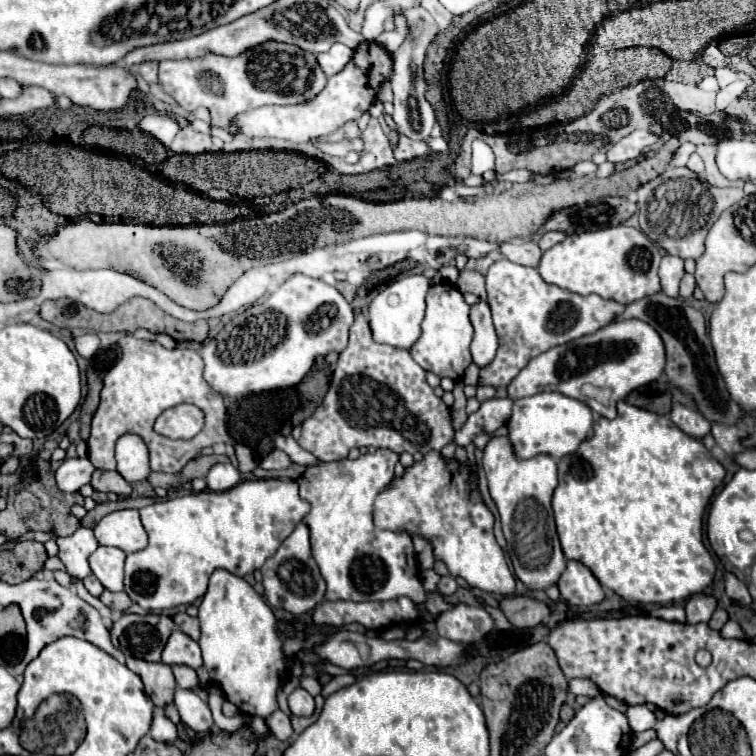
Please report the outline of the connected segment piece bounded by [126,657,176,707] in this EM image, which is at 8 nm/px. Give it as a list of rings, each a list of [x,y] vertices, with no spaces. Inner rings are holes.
[[[128,657],[126,665],[130,671],[134,671],[144,681],[146,695],[154,701],[156,707],[166,707],[168,703],[172,703],[176,679],[168,665],[150,663],[150,661],[134,659],[134,657]]]

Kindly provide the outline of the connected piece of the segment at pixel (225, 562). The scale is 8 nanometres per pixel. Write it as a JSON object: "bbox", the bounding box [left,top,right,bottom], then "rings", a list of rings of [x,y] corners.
{"bbox":[124,479,310,611],"rings":[[[250,479],[222,493],[202,491],[146,505],[140,509],[140,517],[150,543],[146,549],[128,555],[124,569],[124,591],[146,611],[190,605],[196,599],[204,597],[208,579],[214,569],[226,569],[240,577],[260,569],[308,511],[310,503],[300,499],[296,481],[284,479]]]}

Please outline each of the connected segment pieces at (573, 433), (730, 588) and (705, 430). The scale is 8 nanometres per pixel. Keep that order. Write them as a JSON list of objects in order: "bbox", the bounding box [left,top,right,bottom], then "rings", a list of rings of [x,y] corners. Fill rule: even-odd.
[{"bbox":[508,393,592,459],"rings":[[[538,393],[534,397],[514,401],[512,417],[508,421],[508,437],[520,459],[530,459],[540,453],[560,459],[574,453],[582,441],[592,437],[592,423],[592,409],[584,401],[566,397],[562,393]]]},{"bbox":[726,573,752,605],"rings":[[[726,573],[726,595],[732,599],[732,601],[738,601],[742,605],[750,605],[752,603],[752,597],[748,593],[748,587],[738,581],[738,577],[734,577],[734,573]]]},{"bbox":[670,403,710,439],"rings":[[[676,403],[676,405],[672,407],[670,417],[672,417],[672,421],[674,421],[684,433],[688,433],[688,435],[692,435],[692,437],[696,437],[696,439],[702,439],[704,435],[710,433],[710,423],[708,423],[698,411],[694,411],[694,409],[690,409],[690,407],[684,407],[684,405]]]}]

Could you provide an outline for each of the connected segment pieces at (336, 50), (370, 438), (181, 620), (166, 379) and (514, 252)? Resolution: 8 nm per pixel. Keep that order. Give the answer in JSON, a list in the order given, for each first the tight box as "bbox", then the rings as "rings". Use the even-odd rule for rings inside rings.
[{"bbox":[316,43,354,77],"rings":[[[334,43],[326,53],[318,53],[316,59],[318,59],[318,65],[322,67],[322,71],[330,77],[344,69],[344,65],[350,61],[352,53],[354,51],[350,47],[342,45],[342,43]]]},{"bbox":[298,315,454,461],"rings":[[[358,315],[354,325],[350,327],[350,341],[348,347],[340,353],[336,363],[332,383],[328,393],[320,405],[320,411],[314,411],[310,419],[304,423],[312,423],[310,427],[304,425],[298,445],[310,453],[314,453],[320,461],[340,461],[348,457],[352,447],[384,447],[392,449],[394,453],[428,453],[430,449],[442,449],[450,439],[454,439],[454,429],[450,421],[450,409],[444,405],[440,397],[434,395],[432,387],[426,381],[426,371],[412,359],[406,349],[398,349],[392,345],[378,345],[372,339],[370,325],[364,315]]]},{"bbox":[172,611,200,641],"rings":[[[176,611],[176,613],[172,615],[172,621],[174,621],[174,625],[176,625],[180,631],[184,631],[188,637],[192,637],[194,641],[198,641],[198,637],[200,637],[200,625],[198,625],[198,619],[196,619],[196,617],[190,617],[190,615],[184,613],[184,611]]]},{"bbox":[88,335,230,473],"rings":[[[124,335],[118,341],[118,345],[122,349],[122,357],[104,377],[104,389],[100,393],[100,405],[94,413],[92,433],[90,433],[90,439],[88,439],[88,457],[94,463],[96,469],[116,469],[114,445],[116,445],[118,437],[124,435],[124,433],[134,433],[134,435],[144,439],[146,447],[150,449],[150,469],[152,471],[162,471],[162,473],[178,473],[190,459],[194,459],[200,453],[202,447],[212,447],[216,443],[228,443],[230,441],[228,431],[226,431],[226,407],[224,407],[222,395],[212,391],[208,387],[208,383],[204,381],[204,377],[202,377],[204,365],[202,365],[200,353],[192,351],[192,365],[190,365],[190,349],[164,349],[156,341],[140,341],[132,335]],[[180,403],[192,403],[192,405],[196,405],[204,411],[204,415],[206,415],[204,429],[196,437],[192,437],[190,441],[184,441],[184,439],[174,441],[174,439],[166,439],[166,437],[154,433],[152,427],[154,427],[156,417],[164,409],[180,405]]]},{"bbox":[500,241,542,267],"rings":[[[534,241],[502,243],[500,251],[506,259],[510,259],[514,263],[520,263],[520,265],[526,265],[526,267],[536,267],[540,257],[542,257],[542,251],[540,251],[538,243],[534,243]]]}]

